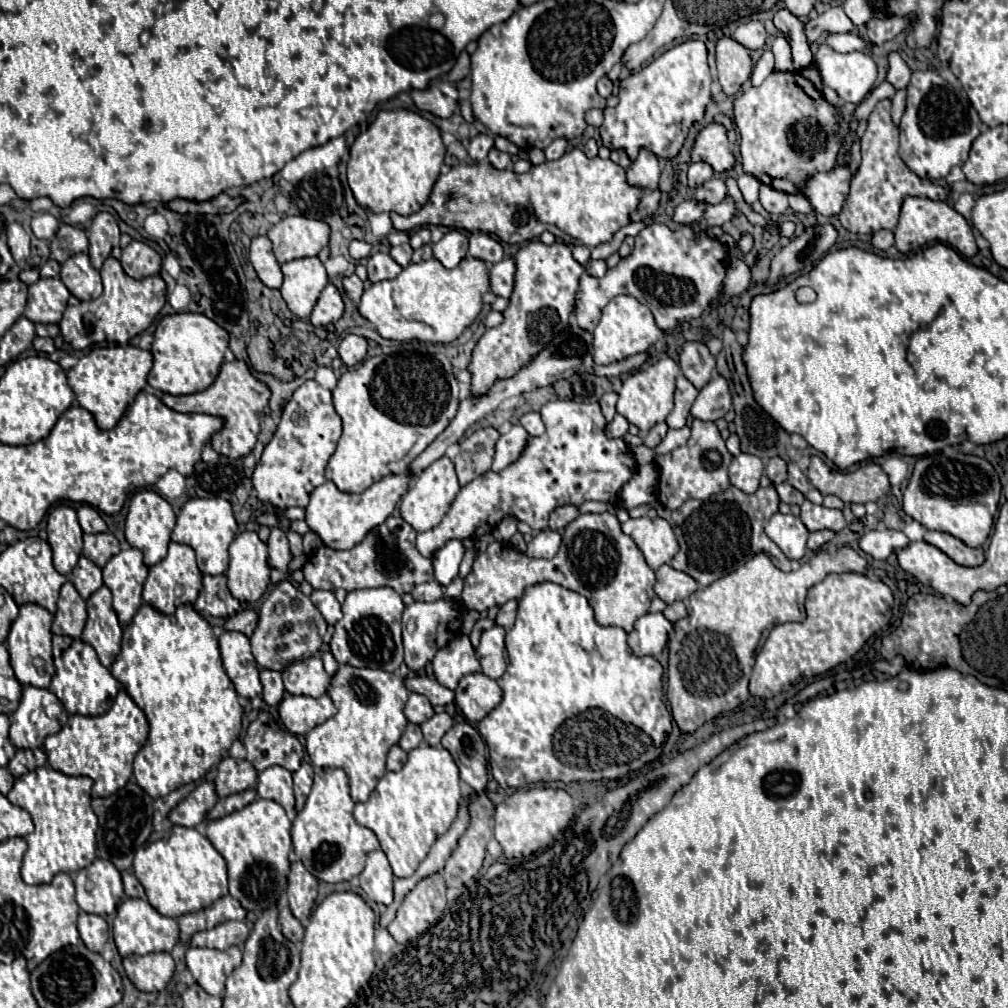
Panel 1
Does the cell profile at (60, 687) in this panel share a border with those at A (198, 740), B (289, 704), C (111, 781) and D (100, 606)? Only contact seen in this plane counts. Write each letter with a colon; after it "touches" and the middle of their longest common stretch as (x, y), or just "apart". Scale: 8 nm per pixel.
A: touches (115, 678)
B: apart
C: touches (100, 713)
D: touches (96, 653)

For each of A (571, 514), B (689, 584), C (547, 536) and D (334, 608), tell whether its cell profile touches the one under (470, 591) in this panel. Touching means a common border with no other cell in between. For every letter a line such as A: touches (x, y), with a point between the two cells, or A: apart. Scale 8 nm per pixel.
A: touches (570, 523)
B: touches (654, 583)
C: touches (546, 558)
D: apart

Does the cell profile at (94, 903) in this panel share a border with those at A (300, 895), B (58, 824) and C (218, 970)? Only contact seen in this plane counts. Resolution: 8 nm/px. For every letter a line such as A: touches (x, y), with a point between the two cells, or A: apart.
A: apart
B: touches (84, 866)
C: apart

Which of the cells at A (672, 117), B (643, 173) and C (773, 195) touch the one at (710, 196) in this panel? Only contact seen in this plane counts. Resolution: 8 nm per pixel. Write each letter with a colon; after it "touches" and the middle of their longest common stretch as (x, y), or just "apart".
A: apart
B: apart
C: apart

